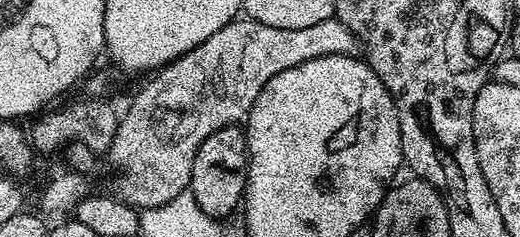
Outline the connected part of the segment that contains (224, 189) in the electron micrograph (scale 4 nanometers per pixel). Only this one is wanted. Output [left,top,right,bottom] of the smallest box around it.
[188,125,247,220]

